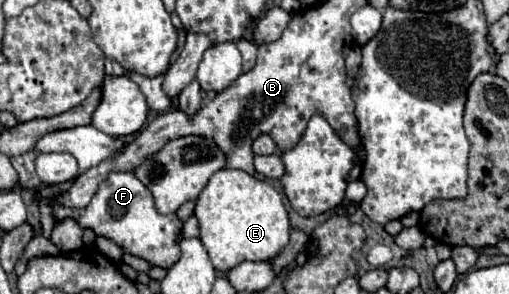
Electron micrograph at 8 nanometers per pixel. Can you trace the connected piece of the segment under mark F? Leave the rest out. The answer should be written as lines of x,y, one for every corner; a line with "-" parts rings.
110,173
106,181
102,181
94,201
86,209
54,209
54,217
74,217
80,227
90,227
96,235
112,239
124,253
146,259
150,265
158,265
168,269
178,261
178,241
176,235
182,229
182,223
176,215
160,215
154,207
152,193
134,173

